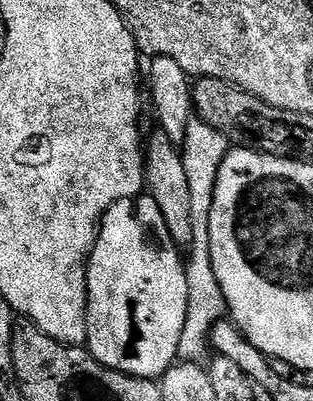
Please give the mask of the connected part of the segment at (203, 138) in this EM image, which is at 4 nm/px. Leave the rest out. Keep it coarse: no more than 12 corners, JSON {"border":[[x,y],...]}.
{"border":[[198,118],[182,155],[192,242],[179,359],[209,355],[228,303],[210,258],[212,191],[230,141]]}

